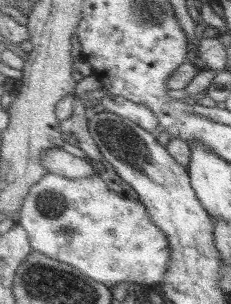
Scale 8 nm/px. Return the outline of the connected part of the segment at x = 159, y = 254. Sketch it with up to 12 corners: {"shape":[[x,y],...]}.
{"shape":[[100,171],[46,173],[16,224],[106,286],[154,287],[172,258],[146,207]]}

